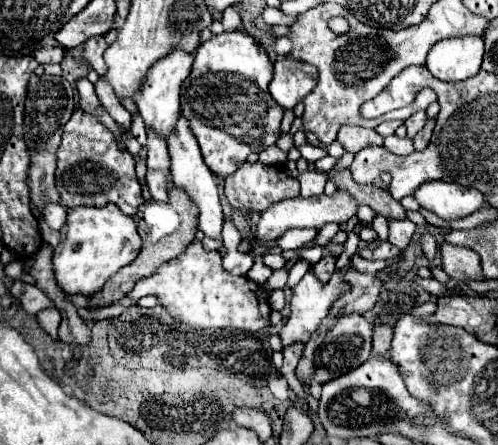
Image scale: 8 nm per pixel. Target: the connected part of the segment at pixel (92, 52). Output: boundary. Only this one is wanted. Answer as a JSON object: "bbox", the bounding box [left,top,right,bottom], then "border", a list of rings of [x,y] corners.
{"bbox":[81,35,109,75],"border":[[[99,35],[99,37],[91,37],[91,39],[85,43],[85,47],[83,47],[81,59],[87,61],[99,75],[107,73],[107,65],[105,65],[105,61],[103,61],[103,53],[105,53],[107,47],[109,47],[109,45],[105,43],[105,39],[103,39],[101,35]]]}

